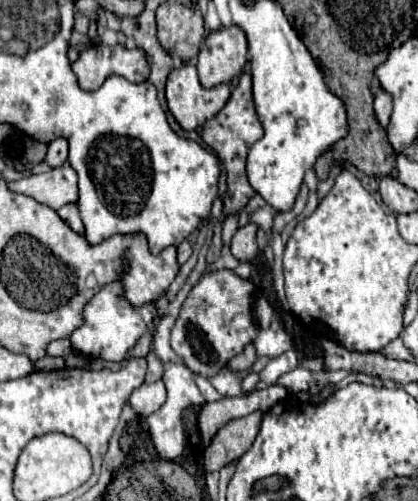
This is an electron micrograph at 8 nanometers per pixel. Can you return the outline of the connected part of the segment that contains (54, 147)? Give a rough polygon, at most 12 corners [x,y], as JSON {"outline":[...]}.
{"outline":[[57,138],[49,144],[45,162],[51,168],[67,162],[67,140]]}

